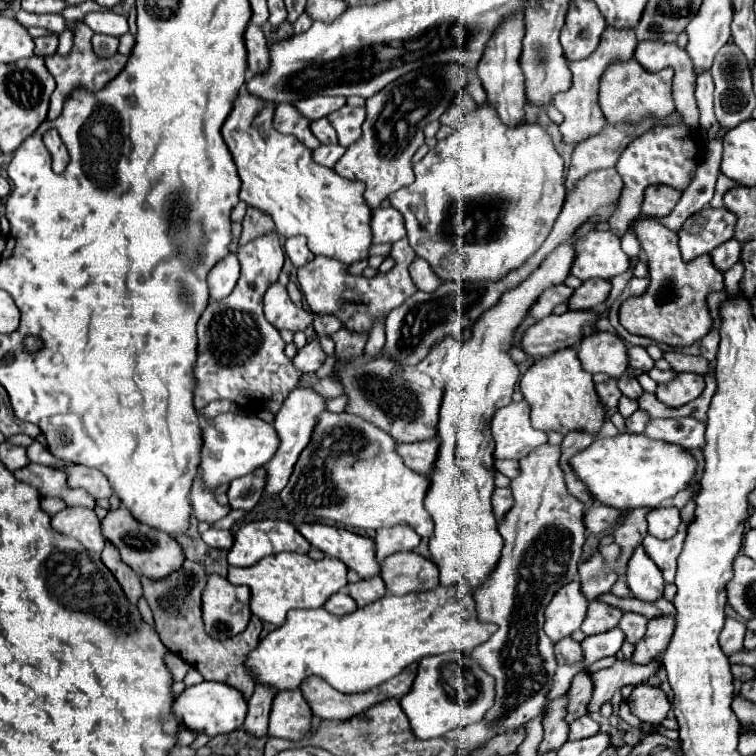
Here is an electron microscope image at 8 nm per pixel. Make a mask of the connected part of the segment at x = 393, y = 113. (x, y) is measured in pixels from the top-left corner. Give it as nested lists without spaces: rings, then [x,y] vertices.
[[[435,63],[395,79],[383,91],[367,99],[363,135],[347,147],[347,153],[339,159],[335,171],[347,179],[359,179],[367,185],[363,197],[371,209],[379,207],[379,203],[399,187],[413,181],[411,157],[423,145],[423,129],[451,107],[459,89],[467,89],[467,79],[461,77],[459,65]]]

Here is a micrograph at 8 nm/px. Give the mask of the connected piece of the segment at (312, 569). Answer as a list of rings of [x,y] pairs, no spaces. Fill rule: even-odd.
[[[279,553],[261,559],[255,567],[229,567],[227,581],[233,585],[247,585],[251,589],[251,613],[279,627],[291,609],[323,607],[333,593],[343,589],[347,585],[347,565],[331,557],[315,561],[301,553]]]

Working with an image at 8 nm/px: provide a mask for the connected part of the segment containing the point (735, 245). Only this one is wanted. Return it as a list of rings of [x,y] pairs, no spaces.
[[[729,239],[727,243],[719,245],[711,257],[713,257],[713,263],[719,271],[727,271],[731,269],[737,261],[739,261],[739,255],[741,255],[741,243],[737,239]]]

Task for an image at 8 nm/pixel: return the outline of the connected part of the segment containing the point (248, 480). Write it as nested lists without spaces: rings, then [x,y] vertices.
[[[255,467],[255,471],[251,471],[251,475],[233,479],[229,485],[229,491],[227,491],[229,505],[233,509],[241,509],[241,511],[255,509],[263,495],[265,477],[267,477],[265,467]]]

